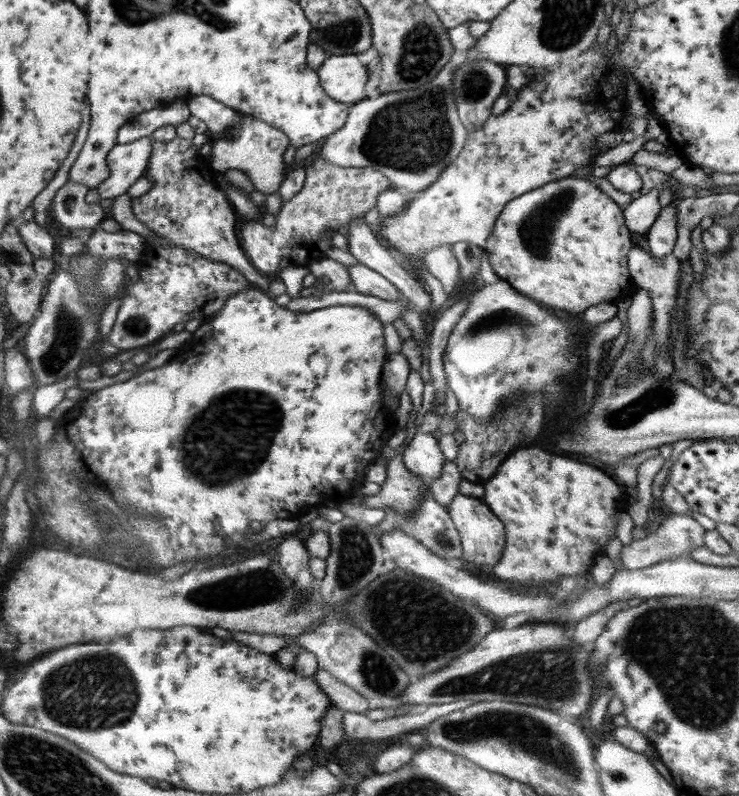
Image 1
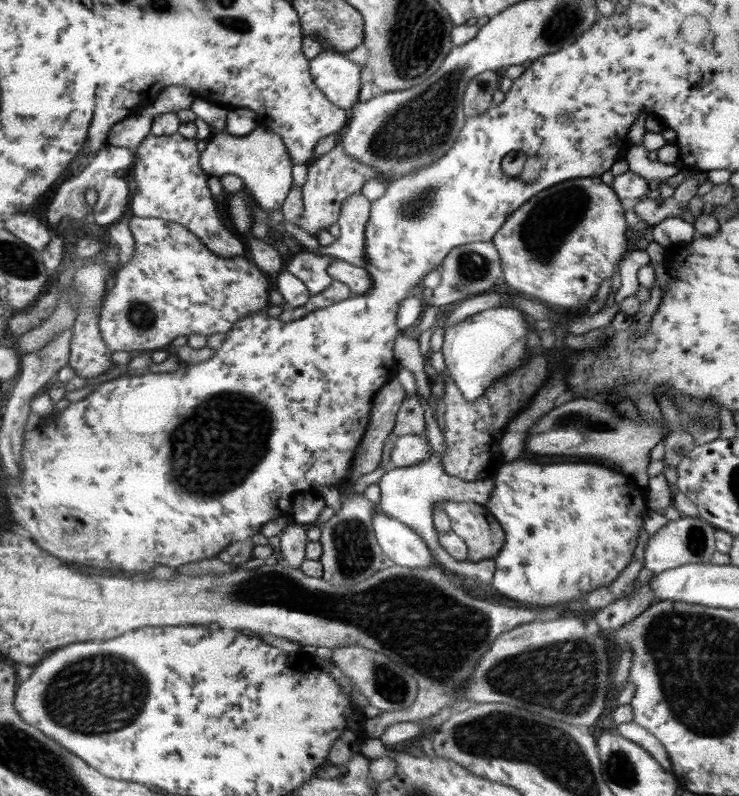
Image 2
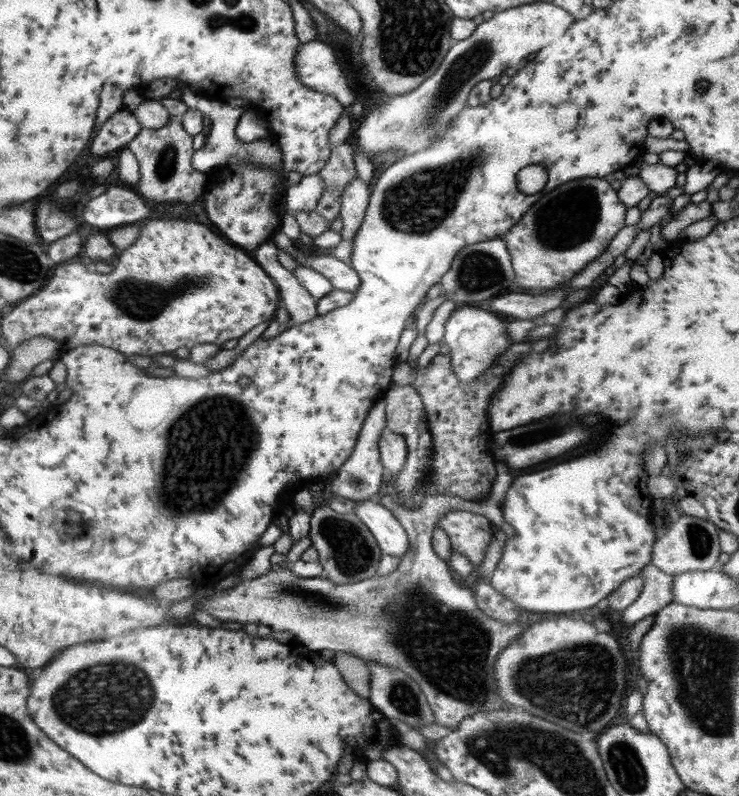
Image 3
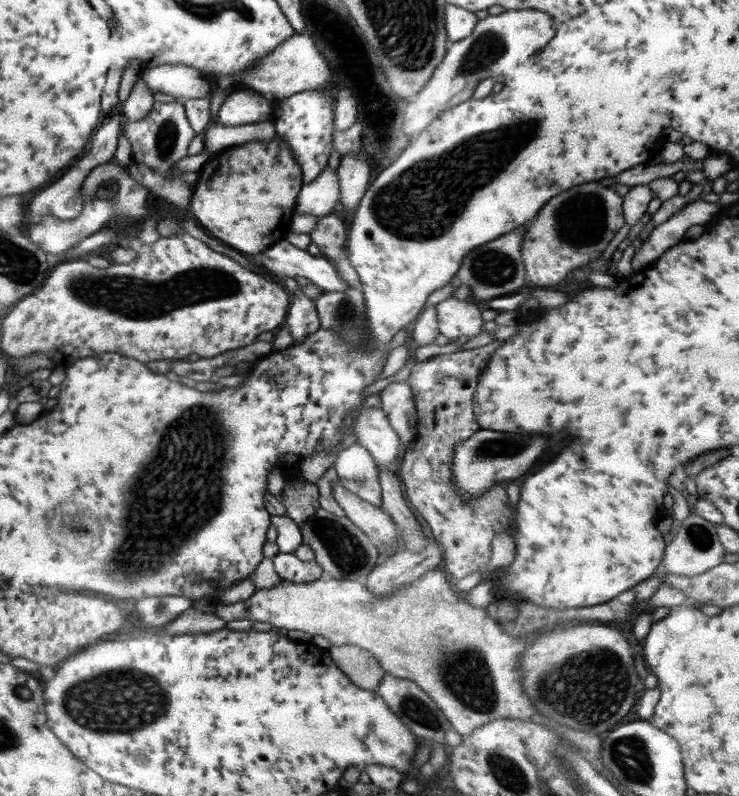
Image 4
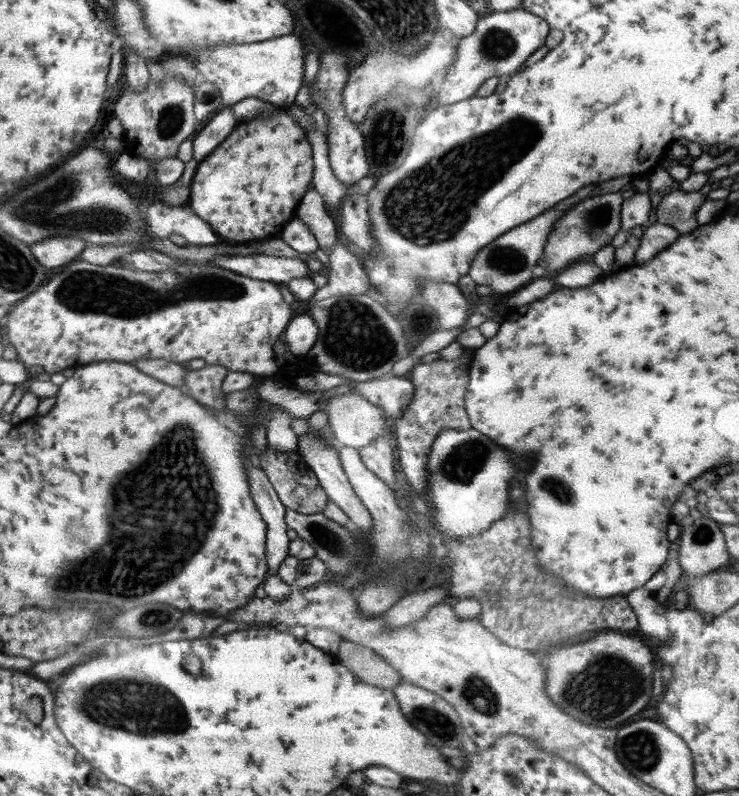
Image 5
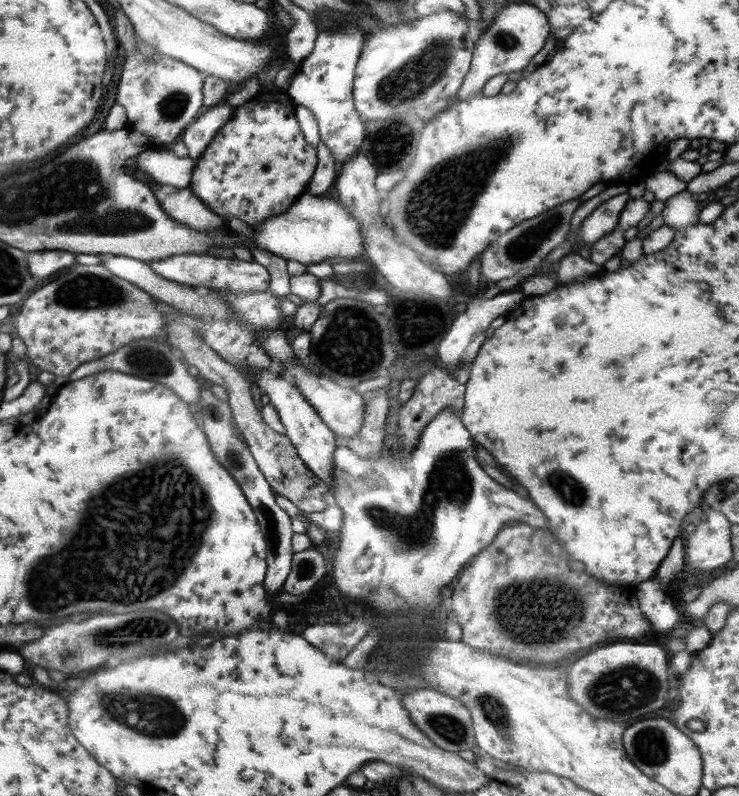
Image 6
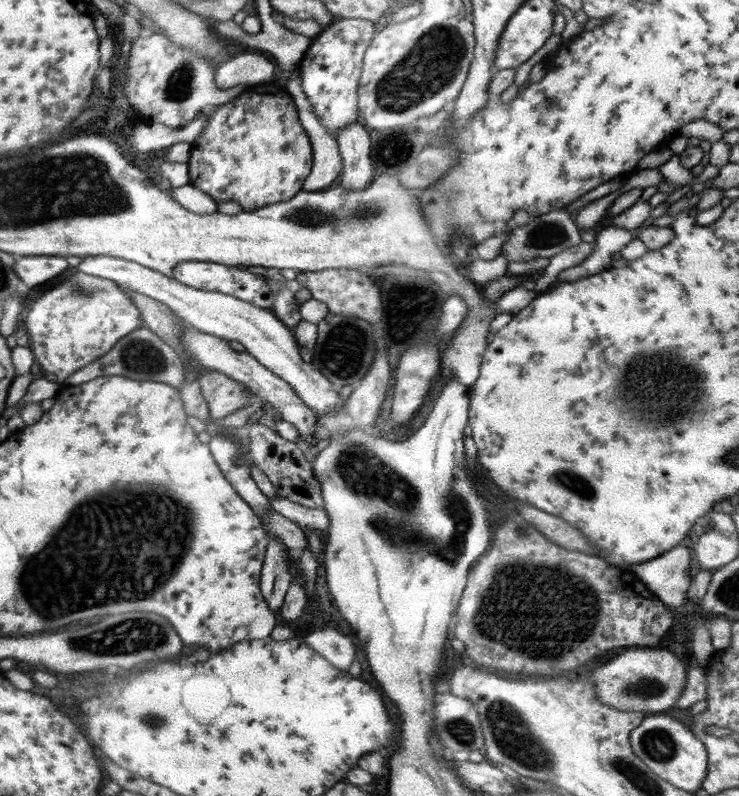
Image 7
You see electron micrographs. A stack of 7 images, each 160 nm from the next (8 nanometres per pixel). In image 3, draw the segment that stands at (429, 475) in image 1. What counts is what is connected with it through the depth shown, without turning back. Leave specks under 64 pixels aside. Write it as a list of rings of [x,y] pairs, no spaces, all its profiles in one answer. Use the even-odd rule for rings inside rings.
[[[387,426],[382,429],[378,441],[384,471],[398,474],[406,464],[407,444],[402,435],[392,432]]]

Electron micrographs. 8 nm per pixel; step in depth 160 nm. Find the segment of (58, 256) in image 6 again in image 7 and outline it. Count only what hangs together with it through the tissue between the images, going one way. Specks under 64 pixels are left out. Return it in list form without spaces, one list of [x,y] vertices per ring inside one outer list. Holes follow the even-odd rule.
[[[16,256],[16,262],[18,264],[13,266],[15,274],[30,288],[58,276],[70,267],[65,257],[58,256]]]

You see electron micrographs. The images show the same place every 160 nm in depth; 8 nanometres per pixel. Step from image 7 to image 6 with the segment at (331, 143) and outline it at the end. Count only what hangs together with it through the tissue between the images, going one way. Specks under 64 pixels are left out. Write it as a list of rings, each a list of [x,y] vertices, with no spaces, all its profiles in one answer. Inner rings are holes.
[[[321,142],[317,146],[317,167],[311,176],[309,185],[307,186],[307,192],[322,196],[330,186],[335,184],[339,171],[338,162],[336,162],[334,155]]]

